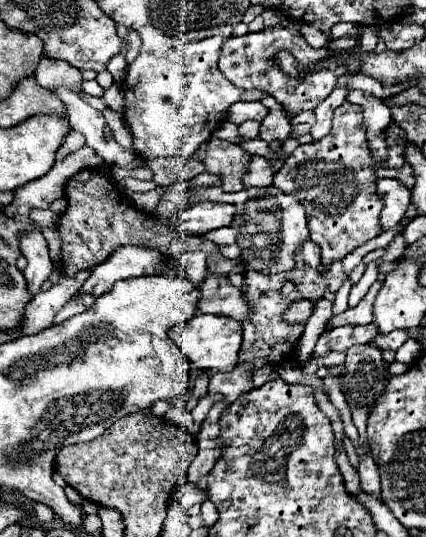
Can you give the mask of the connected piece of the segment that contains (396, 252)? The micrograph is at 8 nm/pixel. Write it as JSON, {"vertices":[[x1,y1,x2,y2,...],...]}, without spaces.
{"vertices":[[399,234,399,236,397,236,385,250,387,250,387,252,385,252,383,260,391,260,391,262,395,262,395,260,403,254,403,250,405,250,405,238]]}

